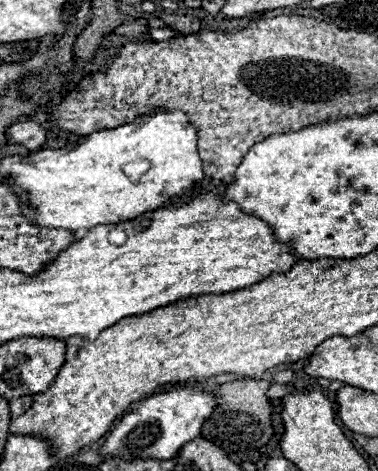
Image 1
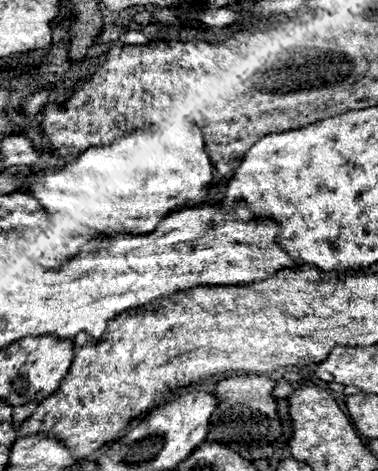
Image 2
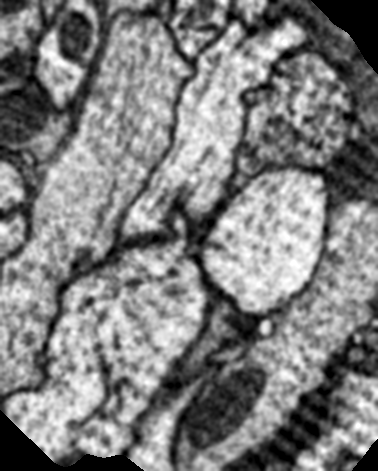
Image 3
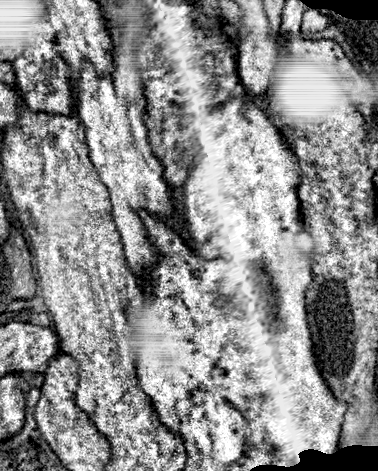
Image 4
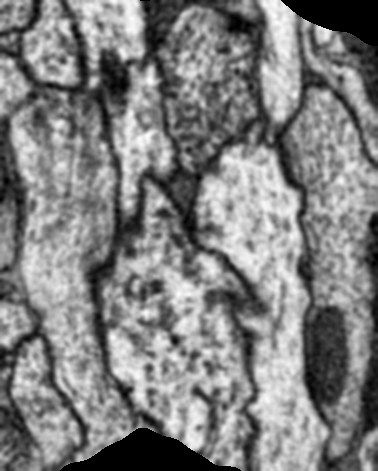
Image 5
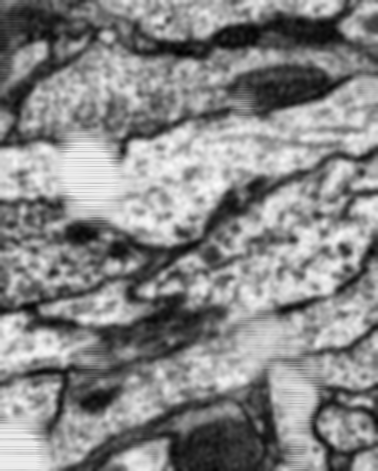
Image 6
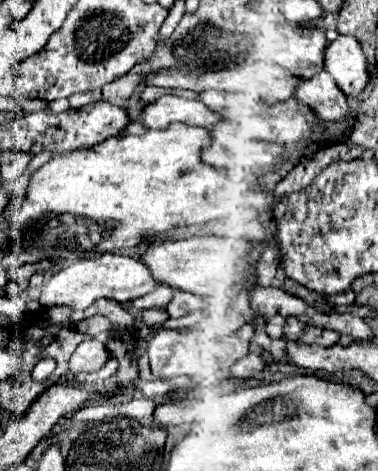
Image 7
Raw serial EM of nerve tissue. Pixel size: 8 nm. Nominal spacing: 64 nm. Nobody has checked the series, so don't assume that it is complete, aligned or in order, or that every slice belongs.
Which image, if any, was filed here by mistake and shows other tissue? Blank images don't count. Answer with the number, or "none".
7

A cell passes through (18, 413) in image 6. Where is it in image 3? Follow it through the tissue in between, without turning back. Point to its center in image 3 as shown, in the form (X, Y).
(200, 8)

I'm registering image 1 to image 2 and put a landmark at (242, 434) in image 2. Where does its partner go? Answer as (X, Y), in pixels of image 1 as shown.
(233, 441)

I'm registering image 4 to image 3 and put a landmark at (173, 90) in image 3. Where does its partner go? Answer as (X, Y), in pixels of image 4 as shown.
(79, 149)

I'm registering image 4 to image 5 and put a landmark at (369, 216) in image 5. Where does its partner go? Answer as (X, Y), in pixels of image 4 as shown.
(368, 175)

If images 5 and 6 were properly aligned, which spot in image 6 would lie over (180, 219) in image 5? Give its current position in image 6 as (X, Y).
(181, 253)

